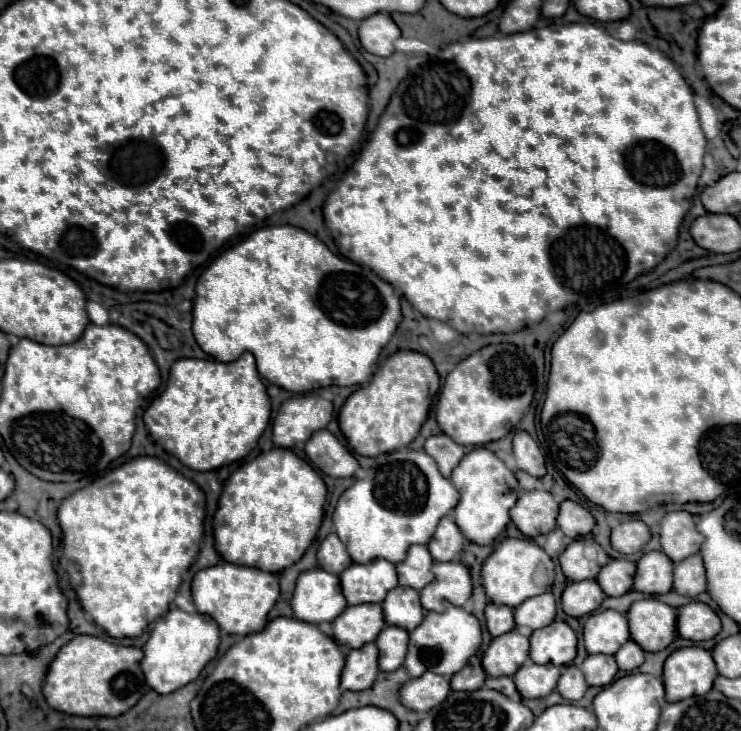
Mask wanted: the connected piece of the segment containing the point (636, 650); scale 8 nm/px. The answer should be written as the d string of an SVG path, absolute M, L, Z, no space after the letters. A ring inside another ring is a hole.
M627 640L619 652L615 654L615 660L617 660L617 666L625 672L633 672L637 670L643 662L645 662L645 652L639 648L639 644L635 644L633 640Z

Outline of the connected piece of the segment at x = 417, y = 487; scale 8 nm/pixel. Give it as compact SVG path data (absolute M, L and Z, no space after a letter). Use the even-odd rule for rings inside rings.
M397 450L375 458L361 480L349 486L333 512L333 524L349 556L357 564L385 558L403 562L411 544L427 544L443 516L459 502L459 492L437 470L437 464L423 450Z

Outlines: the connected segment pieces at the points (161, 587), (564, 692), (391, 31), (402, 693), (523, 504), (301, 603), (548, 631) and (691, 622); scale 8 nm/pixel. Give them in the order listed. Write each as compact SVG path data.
M153 456L133 458L127 464L123 464L115 470L107 472L105 476L97 478L89 486L85 486L85 488L73 492L71 496L67 496L61 502L59 510L57 510L57 520L59 520L61 532L63 532L63 556L65 556L65 560L73 562L79 568L81 582L73 582L73 586L75 586L75 592L77 592L77 598L79 598L83 610L93 618L93 622L99 624L113 638L135 638L135 636L141 636L143 630L155 618L159 618L163 612L167 612L169 606L171 606L169 602L173 602L173 598L177 594L177 588L181 584L181 574L193 564L193 560L199 552L199 544L201 544L201 536L203 536L203 516L205 516L205 494L201 492L201 488L195 482L181 476L169 464L165 464L165 462L161 462Z
M565 666L561 672L561 678L557 682L557 692L565 698L565 700L581 700L585 690L587 690L587 682L583 678L583 672L577 666Z
M375 14L359 22L359 42L369 54L391 56L395 52L393 44L399 36L401 30L389 14Z
M425 672L419 678L405 682L399 690L399 700L403 706L415 712L429 712L431 708L439 706L451 692L449 678Z
M545 490L523 492L517 504L511 508L511 522L529 538L537 538L555 530L559 504Z
M321 568L301 572L293 590L291 608L297 620L311 624L325 620L333 622L347 608L341 594L339 576L323 572Z
M555 620L549 626L535 630L529 642L529 658L535 664L565 666L571 664L577 654L577 636L563 620Z
M689 602L677 608L677 632L681 638L703 642L717 636L721 630L719 616L703 602Z

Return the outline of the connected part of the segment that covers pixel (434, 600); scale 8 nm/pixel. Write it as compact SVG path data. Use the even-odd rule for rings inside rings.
M435 562L433 574L435 580L419 592L425 610L441 612L441 600L449 600L453 606L463 606L469 600L471 576L461 562Z

